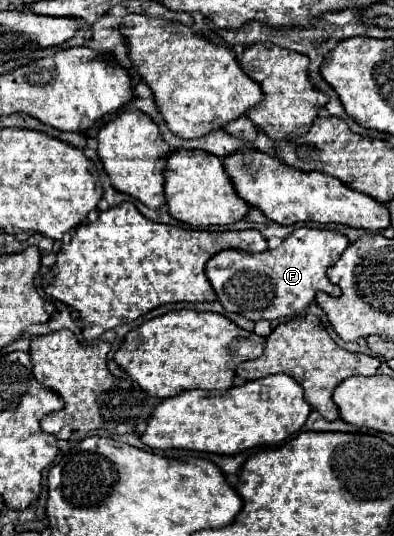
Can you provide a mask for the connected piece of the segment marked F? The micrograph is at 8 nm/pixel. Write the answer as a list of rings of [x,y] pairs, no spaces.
[[[302,227],[288,235],[274,251],[220,251],[206,263],[206,277],[214,287],[218,301],[230,313],[240,313],[252,321],[274,321],[282,317],[292,317],[298,311],[306,309],[314,301],[314,295],[318,291],[340,297],[340,289],[334,287],[334,283],[328,283],[326,271],[340,259],[348,243],[350,241],[338,231]]]

